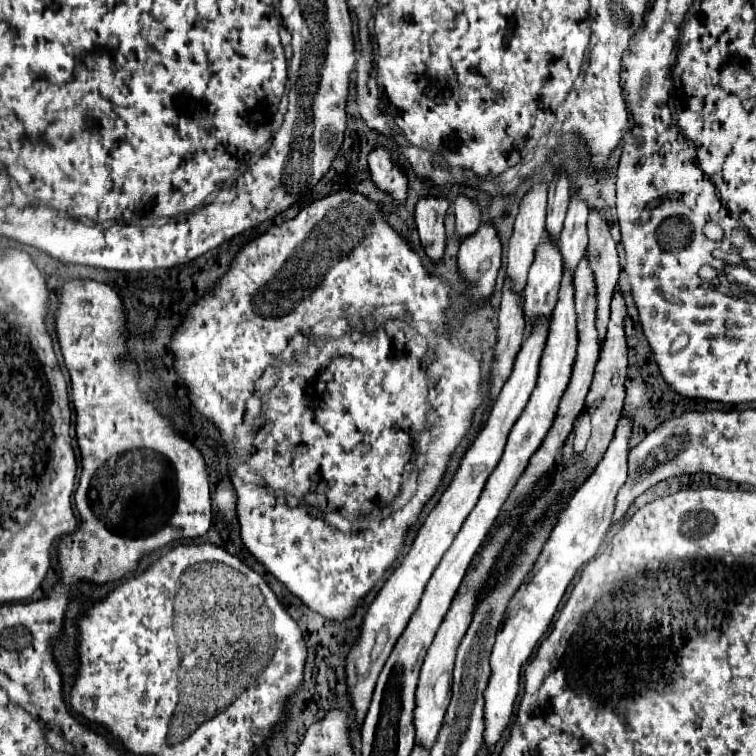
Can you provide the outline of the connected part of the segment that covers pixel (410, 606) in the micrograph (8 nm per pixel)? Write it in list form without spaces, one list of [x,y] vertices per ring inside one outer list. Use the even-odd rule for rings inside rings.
[[[536,318],[534,322],[530,322],[530,332],[526,334],[526,338],[522,342],[522,348],[520,348],[520,352],[516,356],[516,362],[514,362],[510,378],[506,380],[498,400],[494,402],[494,406],[490,410],[486,426],[482,428],[482,432],[474,440],[472,448],[466,452],[454,482],[448,486],[448,490],[440,498],[438,506],[426,518],[426,522],[420,528],[420,532],[418,532],[410,552],[404,556],[404,560],[394,570],[394,574],[386,580],[384,588],[378,592],[376,600],[370,604],[370,608],[368,608],[368,612],[364,616],[364,626],[362,626],[360,638],[354,644],[354,648],[350,650],[348,660],[346,660],[346,680],[348,680],[348,688],[350,688],[350,696],[352,696],[354,708],[358,710],[358,720],[360,722],[364,720],[366,710],[370,706],[378,674],[382,672],[386,658],[390,656],[396,640],[400,638],[400,634],[404,632],[410,616],[414,614],[414,610],[416,610],[416,606],[418,606],[418,602],[422,598],[424,586],[430,580],[430,574],[436,570],[438,562],[442,560],[442,554],[450,548],[450,544],[454,542],[454,538],[456,538],[458,530],[462,528],[464,520],[468,518],[468,514],[476,506],[476,502],[480,498],[480,492],[482,492],[490,472],[500,462],[500,456],[502,456],[504,446],[506,446],[508,432],[512,430],[514,422],[522,414],[524,406],[528,404],[528,398],[530,398],[530,394],[532,394],[532,390],[536,386],[538,364],[540,364],[540,356],[542,356],[544,344],[548,340],[548,330],[550,330],[550,318]]]

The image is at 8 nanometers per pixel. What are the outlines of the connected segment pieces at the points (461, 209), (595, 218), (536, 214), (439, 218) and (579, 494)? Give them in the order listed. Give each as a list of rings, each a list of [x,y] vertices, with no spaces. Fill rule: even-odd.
[[[460,194],[454,202],[454,212],[456,212],[456,232],[458,232],[460,238],[478,230],[478,226],[480,226],[480,206],[474,198]]]
[[[590,210],[588,216],[588,256],[590,268],[596,276],[598,286],[598,320],[596,328],[600,334],[600,342],[606,336],[606,324],[610,316],[610,300],[614,294],[614,286],[620,274],[620,262],[616,252],[616,242],[610,234],[610,222],[602,216],[600,210]]]
[[[538,182],[520,200],[514,232],[508,244],[508,278],[514,282],[514,290],[524,290],[534,250],[546,236],[546,194],[548,184]]]
[[[422,196],[416,204],[416,228],[426,254],[440,260],[444,254],[444,216],[450,206],[446,196]]]
[[[622,414],[620,422],[616,426],[616,434],[614,434],[606,454],[602,456],[602,462],[598,462],[598,466],[594,468],[594,474],[590,474],[590,478],[574,492],[574,498],[568,500],[568,506],[562,512],[556,528],[552,530],[532,574],[528,574],[526,582],[520,586],[518,594],[514,594],[514,598],[510,600],[510,604],[506,608],[504,622],[496,634],[496,644],[494,644],[494,650],[490,656],[492,678],[484,692],[484,698],[486,698],[484,742],[490,744],[492,748],[496,746],[502,730],[510,722],[514,700],[520,690],[522,666],[534,652],[538,640],[546,634],[572,578],[586,562],[590,562],[596,556],[598,548],[602,546],[602,542],[612,526],[612,516],[614,516],[614,508],[616,508],[614,496],[618,494],[622,484],[626,484],[626,478],[628,478],[628,454],[630,454],[632,426],[634,426],[634,420],[630,418],[630,414]]]

